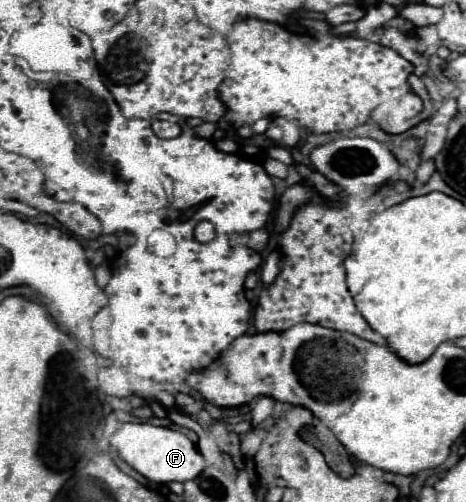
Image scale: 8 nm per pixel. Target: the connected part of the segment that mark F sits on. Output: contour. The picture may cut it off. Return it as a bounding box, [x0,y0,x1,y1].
[111,424,205,484]

